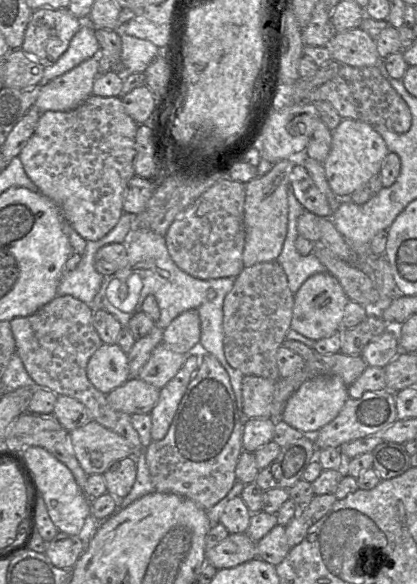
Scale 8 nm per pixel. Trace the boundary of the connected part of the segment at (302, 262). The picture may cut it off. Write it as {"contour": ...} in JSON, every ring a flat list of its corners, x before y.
{"contour":[[288,185,288,224,287,234,283,243,282,251,277,257,278,262,284,269,289,289,296,294,301,285,312,275,328,272,327,268,320,262,314,252,307,256,302,256,296,249,295,240,297,238,297,221,299,216,305,211,303,206,295,197,292,186]]}

